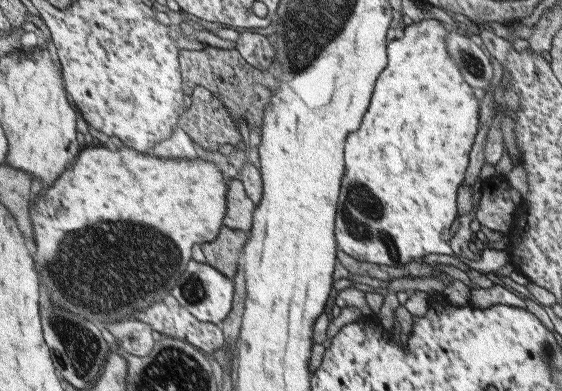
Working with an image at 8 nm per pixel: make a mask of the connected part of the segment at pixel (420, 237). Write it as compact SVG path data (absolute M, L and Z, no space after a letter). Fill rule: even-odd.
M426 18L424 21L406 26L397 38L393 38L392 42L388 43L388 64L375 82L370 108L362 120L362 126L347 136L344 149L345 173L341 180L340 198L338 198L336 211L336 242L338 242L340 250L356 260L398 267L414 261L415 258L428 256L428 254L452 255L450 226L456 220L456 192L458 192L460 184L464 182L464 174L468 168L468 152L470 152L476 132L478 132L478 110L480 108L478 108L478 100L474 98L472 88L466 84L458 65L449 55L446 48L447 34L448 30L438 20ZM368 232L376 232L380 236L380 240L368 240Z

